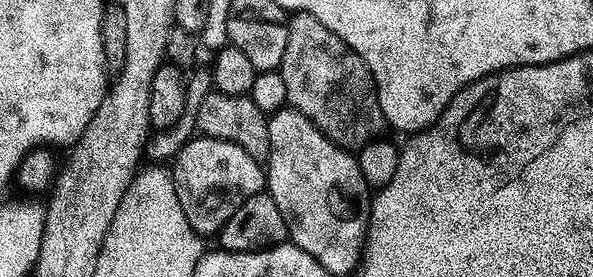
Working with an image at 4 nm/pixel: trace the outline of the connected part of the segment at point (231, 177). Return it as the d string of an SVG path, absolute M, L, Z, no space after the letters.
M195 135L173 158L169 172L177 191L177 203L181 203L181 211L189 221L189 227L200 235L218 234L229 215L233 215L245 199L265 189L264 166L253 159L249 151L225 139Z

